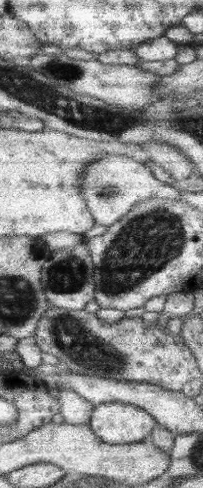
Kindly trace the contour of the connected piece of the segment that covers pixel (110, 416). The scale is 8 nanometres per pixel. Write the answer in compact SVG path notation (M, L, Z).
M109 402L95 407L91 425L107 443L130 444L149 440L159 422L139 406Z

